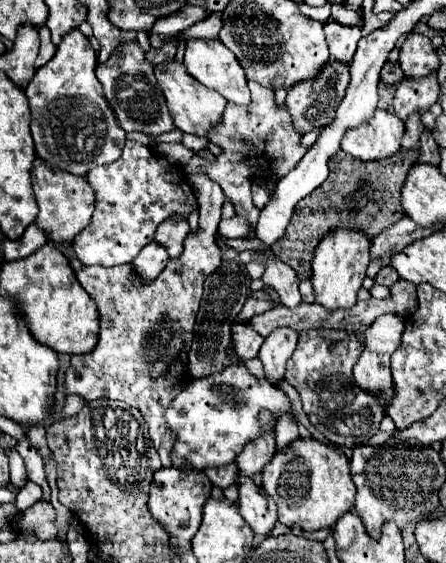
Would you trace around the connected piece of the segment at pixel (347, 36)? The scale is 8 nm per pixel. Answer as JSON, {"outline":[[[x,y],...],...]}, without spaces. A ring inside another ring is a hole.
{"outline":[[[325,24],[325,38],[329,44],[331,58],[349,62],[357,50],[361,38],[361,26],[343,26],[343,24]]]}

